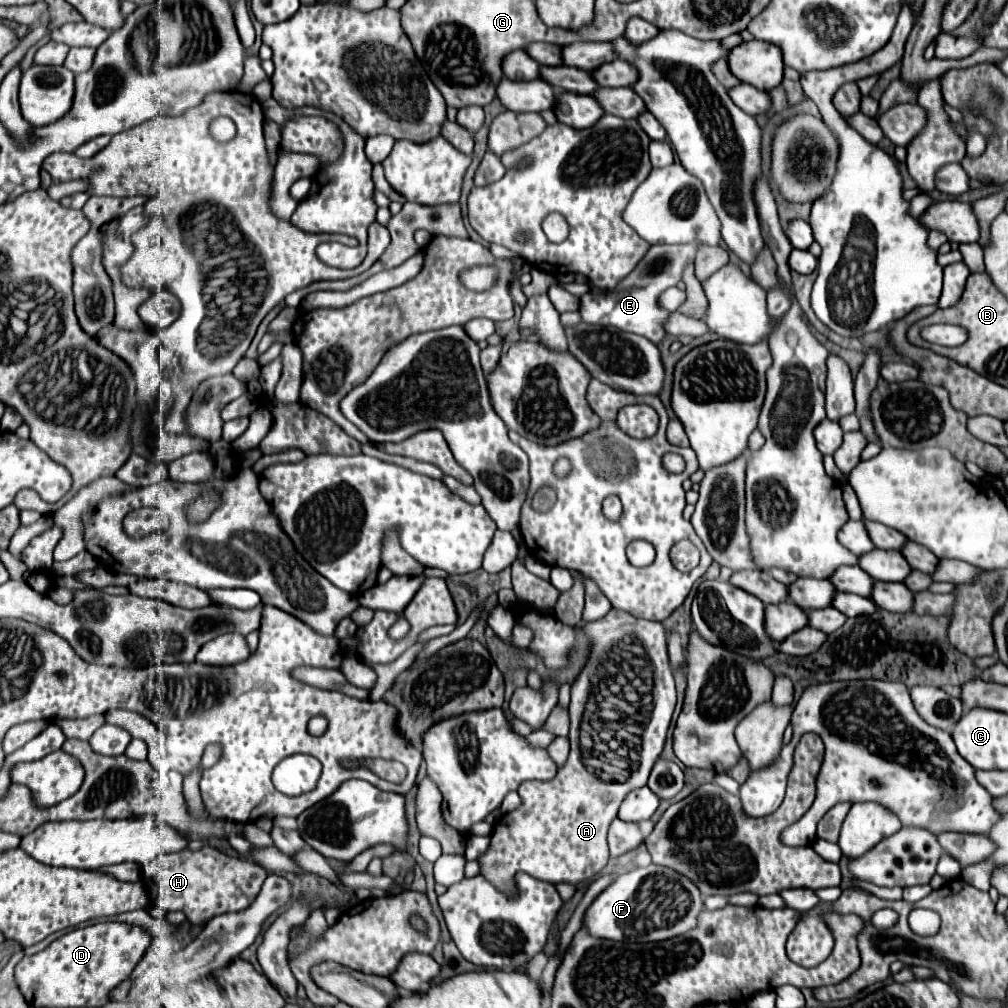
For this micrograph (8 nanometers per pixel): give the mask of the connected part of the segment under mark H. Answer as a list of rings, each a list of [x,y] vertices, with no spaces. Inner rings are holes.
[[[211,846],[201,850],[185,848],[175,854],[159,854],[143,872],[145,884],[151,882],[151,896],[155,906],[161,910],[183,912],[193,926],[205,924],[217,914],[249,908],[267,876],[269,874],[261,866],[241,858],[229,858]]]

